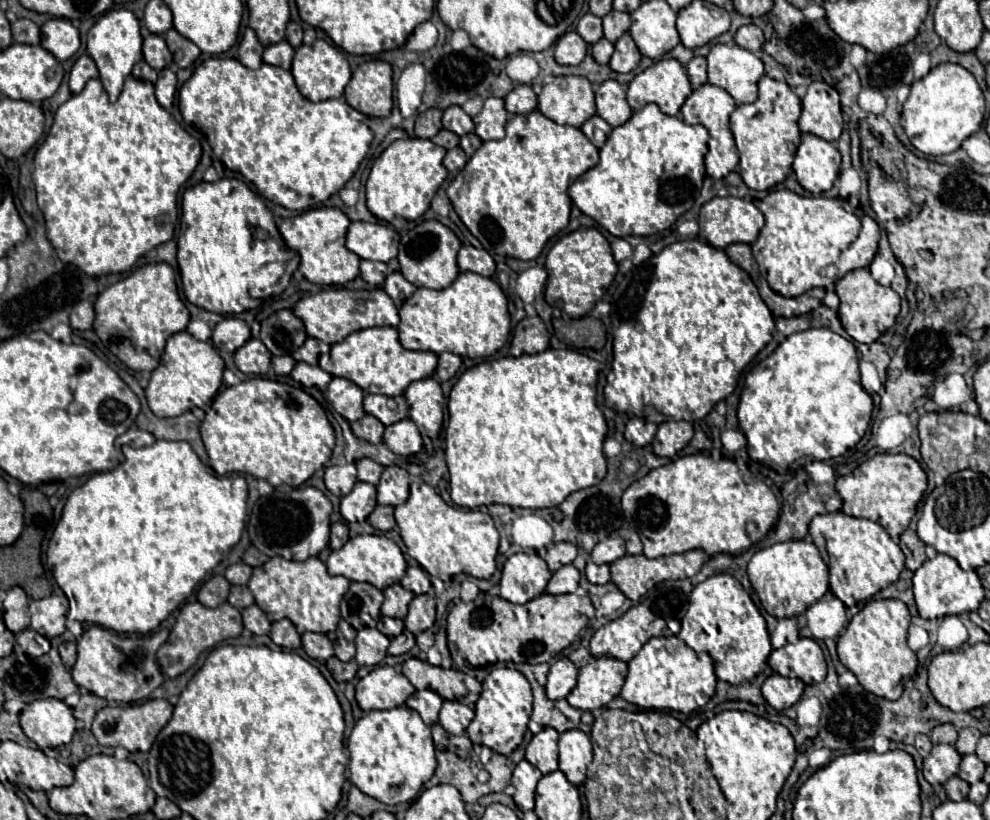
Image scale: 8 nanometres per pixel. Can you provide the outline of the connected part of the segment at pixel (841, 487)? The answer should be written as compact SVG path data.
M876 454L872 460L858 466L852 474L840 476L836 480L836 490L844 500L842 512L856 518L868 518L880 522L886 528L890 538L898 542L900 534L908 528L916 506L926 490L926 472L922 466L908 454Z

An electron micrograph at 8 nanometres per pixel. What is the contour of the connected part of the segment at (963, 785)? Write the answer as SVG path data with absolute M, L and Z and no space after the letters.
M952 776L952 778L944 784L944 788L946 788L948 798L954 800L954 802L960 802L960 800L968 798L968 782L964 782L964 780L958 778L958 776Z

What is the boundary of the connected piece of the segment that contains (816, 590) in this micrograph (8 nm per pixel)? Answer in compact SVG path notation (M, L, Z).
M788 540L762 548L748 562L748 578L762 608L774 618L792 618L806 612L810 604L828 592L828 566L812 540Z

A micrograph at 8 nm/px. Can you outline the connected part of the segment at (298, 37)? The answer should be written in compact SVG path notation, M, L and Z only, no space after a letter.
M290 22L290 24L288 24L286 40L288 40L294 48L298 48L298 46L302 44L302 28L300 28L296 22Z

